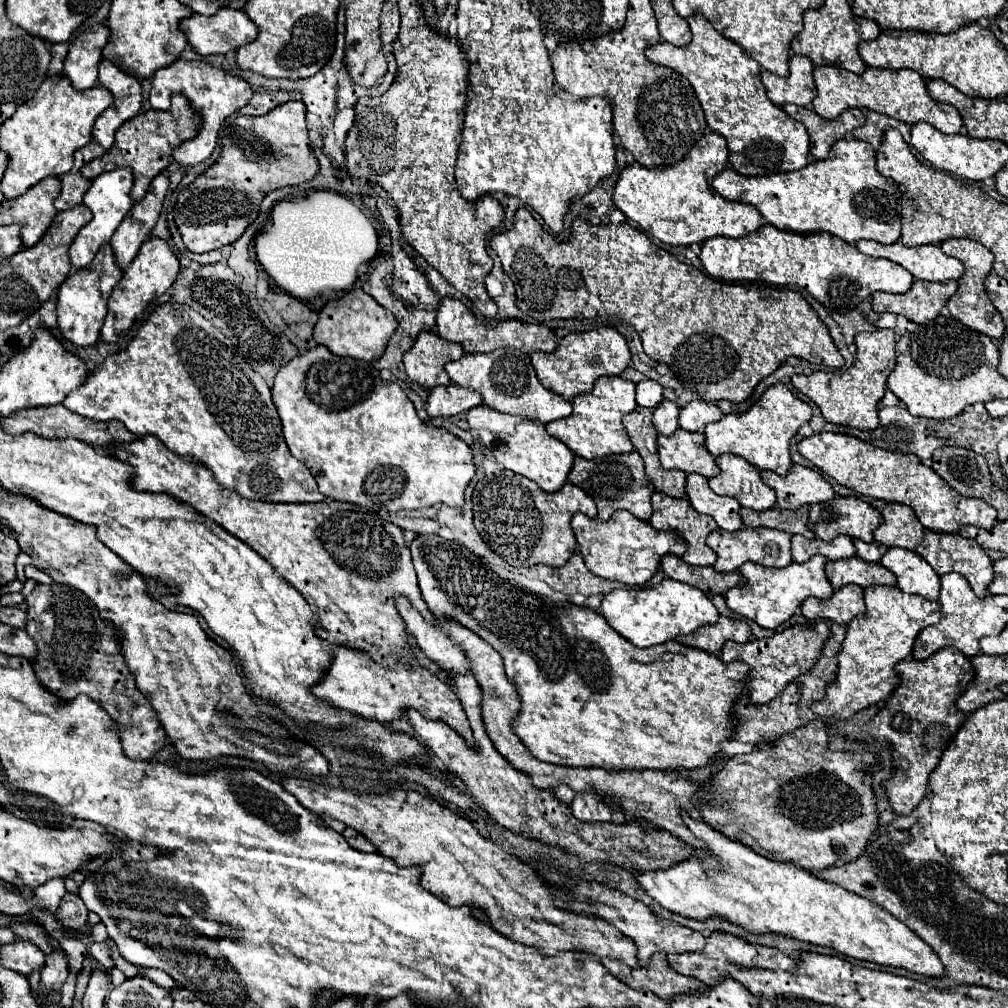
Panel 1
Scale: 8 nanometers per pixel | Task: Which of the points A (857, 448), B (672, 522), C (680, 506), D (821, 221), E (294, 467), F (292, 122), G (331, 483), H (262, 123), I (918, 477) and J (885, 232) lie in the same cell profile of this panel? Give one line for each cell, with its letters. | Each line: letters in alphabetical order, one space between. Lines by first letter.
A I
B C
D J
E
F H
G

